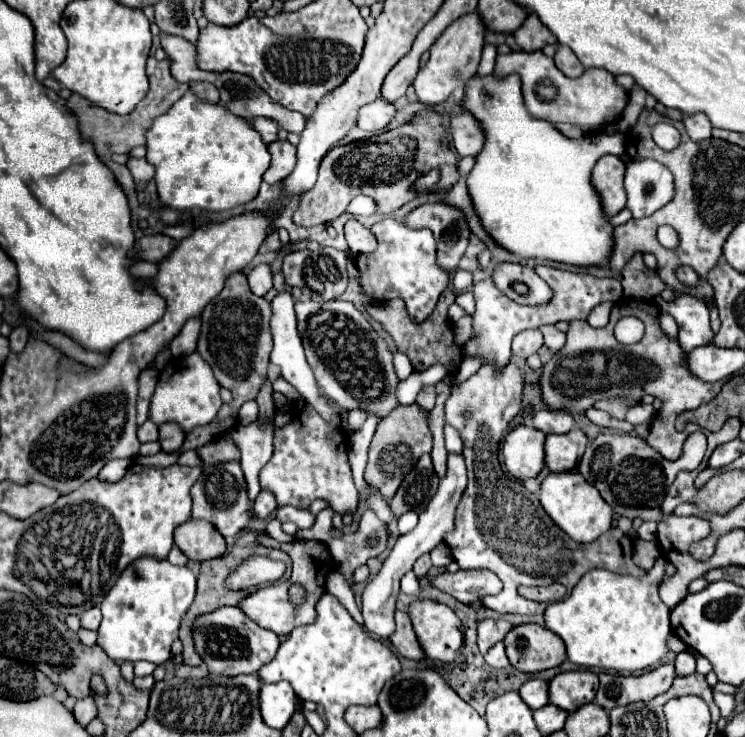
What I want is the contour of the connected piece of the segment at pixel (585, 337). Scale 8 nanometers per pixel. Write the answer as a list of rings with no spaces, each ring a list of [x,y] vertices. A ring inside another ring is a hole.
[[[620,300],[614,304],[610,322],[604,328],[592,328],[586,320],[572,320],[564,348],[556,352],[548,364],[542,366],[540,390],[546,408],[566,412],[586,412],[588,406],[594,406],[594,402],[612,396],[628,396],[632,402],[638,402],[644,392],[660,398],[664,410],[666,440],[648,444],[656,448],[666,460],[678,460],[682,456],[682,444],[686,436],[674,436],[674,420],[684,410],[694,410],[702,404],[712,402],[720,394],[726,380],[720,380],[716,384],[704,384],[702,380],[696,380],[684,364],[686,354],[680,350],[678,340],[670,340],[662,332],[656,312],[658,308],[654,302]],[[622,316],[636,316],[646,324],[644,338],[638,344],[624,346],[614,338],[614,324]]]

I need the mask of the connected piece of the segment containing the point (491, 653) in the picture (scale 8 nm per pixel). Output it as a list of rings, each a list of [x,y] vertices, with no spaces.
[[[500,642],[500,644],[494,644],[494,646],[486,652],[484,660],[486,660],[492,668],[506,668],[506,666],[510,664],[510,662],[508,662],[508,658],[506,658],[504,644],[502,644],[502,642]]]

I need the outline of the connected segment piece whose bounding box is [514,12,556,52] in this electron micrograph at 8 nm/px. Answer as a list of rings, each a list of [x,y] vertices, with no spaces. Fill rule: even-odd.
[[[534,12],[528,14],[524,24],[514,32],[514,38],[516,44],[526,52],[542,50],[546,44],[556,44],[556,36],[552,36],[552,32],[540,22]]]

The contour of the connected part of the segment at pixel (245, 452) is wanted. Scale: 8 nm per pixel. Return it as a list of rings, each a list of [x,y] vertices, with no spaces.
[[[248,424],[232,430],[232,440],[242,452],[242,470],[247,484],[247,494],[254,500],[260,492],[260,468],[272,456],[272,424]]]

